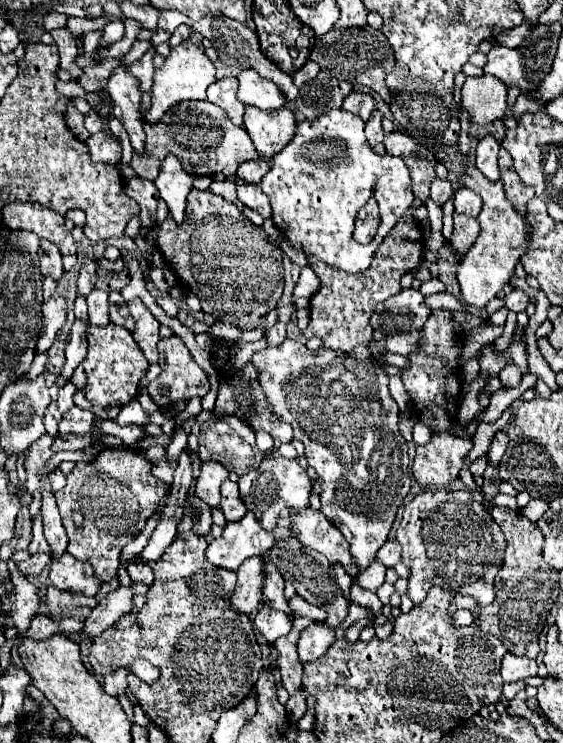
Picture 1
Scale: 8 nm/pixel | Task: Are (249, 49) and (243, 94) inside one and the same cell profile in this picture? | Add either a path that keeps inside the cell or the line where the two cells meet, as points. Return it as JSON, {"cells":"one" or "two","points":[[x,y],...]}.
{"cells":"two","points":[[244,69],[251,68],[258,72],[262,78],[272,80],[281,89],[287,103]]}

